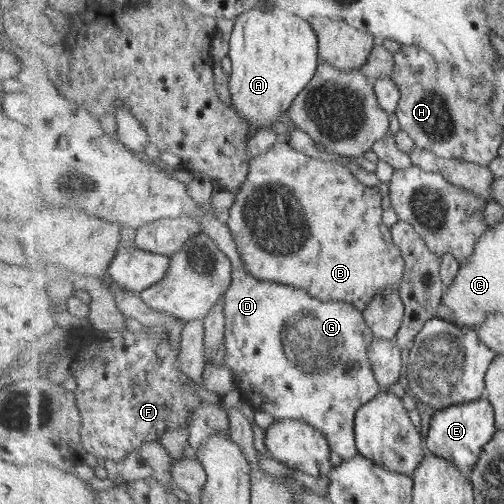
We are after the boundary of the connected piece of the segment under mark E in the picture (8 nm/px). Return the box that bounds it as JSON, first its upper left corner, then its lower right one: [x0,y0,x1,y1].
[426,396,497,478]

